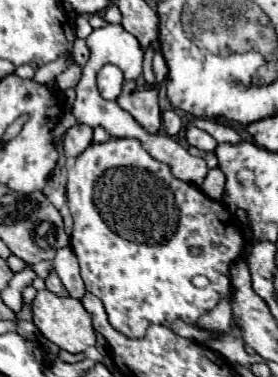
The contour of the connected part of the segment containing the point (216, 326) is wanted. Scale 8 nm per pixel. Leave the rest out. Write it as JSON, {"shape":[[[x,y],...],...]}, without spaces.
{"shape":[[[221,298],[219,304],[209,312],[209,316],[201,316],[199,318],[199,326],[203,328],[211,328],[215,332],[227,332],[231,328],[231,320],[233,320],[233,312],[231,312],[231,298]]]}

